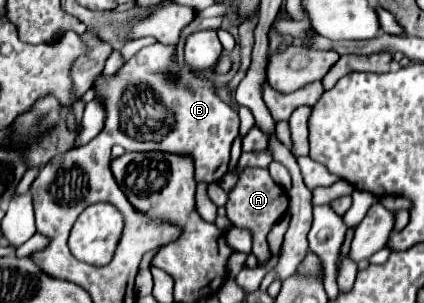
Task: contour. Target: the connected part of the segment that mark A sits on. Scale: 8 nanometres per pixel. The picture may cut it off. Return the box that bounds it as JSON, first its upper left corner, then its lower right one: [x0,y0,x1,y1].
[226,169,288,263]

